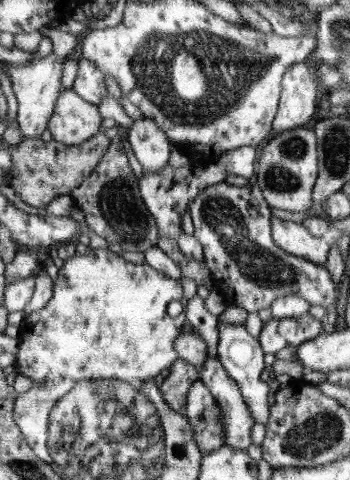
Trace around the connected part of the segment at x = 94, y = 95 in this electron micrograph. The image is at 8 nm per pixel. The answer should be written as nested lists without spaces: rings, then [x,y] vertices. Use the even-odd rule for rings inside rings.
[[[80,55],[78,60],[78,76],[74,80],[72,89],[79,94],[83,100],[90,101],[91,104],[100,106],[100,102],[110,96],[105,84],[105,76],[98,69],[98,66]]]

